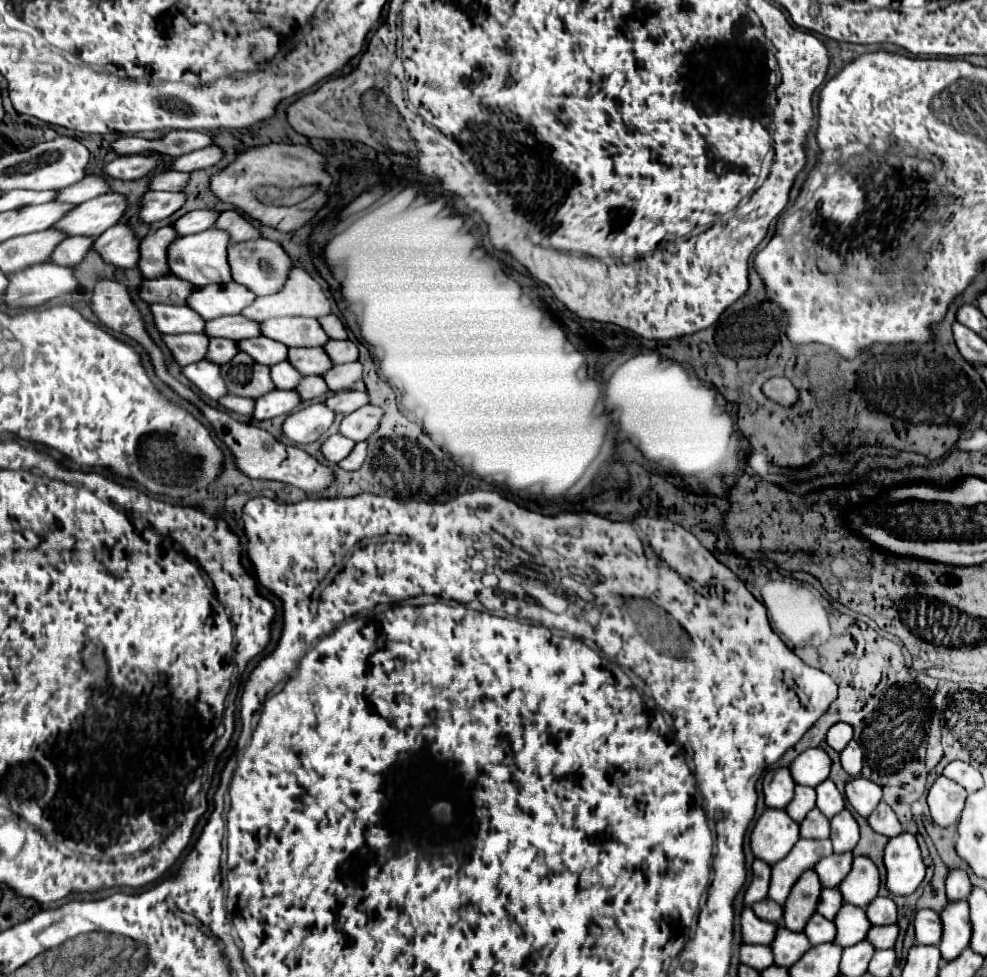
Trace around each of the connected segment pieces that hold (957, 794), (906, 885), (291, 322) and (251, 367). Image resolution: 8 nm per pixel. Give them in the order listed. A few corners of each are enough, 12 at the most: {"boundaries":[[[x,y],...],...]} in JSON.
{"boundaries":[[[944,776],[928,792],[940,826],[958,822],[966,790]],[[916,836],[884,846],[888,892],[912,894],[926,874]],[[270,318],[262,336],[287,348],[324,348],[316,318]],[[238,352],[220,366],[228,394],[274,390],[270,368]]]}

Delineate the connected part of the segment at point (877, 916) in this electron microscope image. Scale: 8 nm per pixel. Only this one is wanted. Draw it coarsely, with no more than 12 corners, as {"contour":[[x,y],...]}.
{"contour":[[874,898],[866,908],[872,926],[896,924],[896,904]]}

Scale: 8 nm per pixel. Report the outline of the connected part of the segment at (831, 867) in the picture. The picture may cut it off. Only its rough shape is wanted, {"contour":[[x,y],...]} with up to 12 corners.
{"contour":[[852,852],[814,864],[824,888],[838,888],[852,868]]}

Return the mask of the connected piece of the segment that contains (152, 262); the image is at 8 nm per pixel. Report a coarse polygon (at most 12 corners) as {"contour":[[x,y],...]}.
{"contour":[[170,228],[140,238],[138,270],[144,278],[168,274]]}

